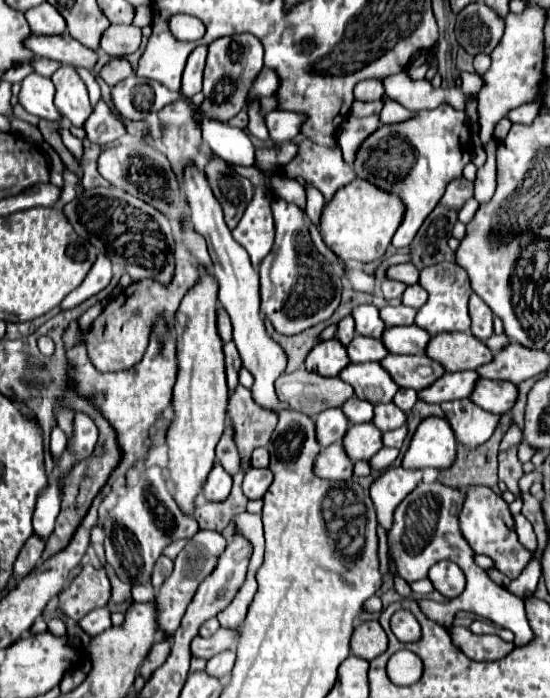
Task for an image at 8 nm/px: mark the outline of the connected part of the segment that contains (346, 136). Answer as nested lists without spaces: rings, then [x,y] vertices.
[[[351,117],[347,119],[341,129],[337,131],[337,143],[343,151],[345,163],[353,163],[353,153],[357,153],[357,145],[361,145],[361,141],[365,141],[365,137],[369,137],[369,133],[375,133],[379,127],[379,117],[365,117],[365,119],[357,119]]]

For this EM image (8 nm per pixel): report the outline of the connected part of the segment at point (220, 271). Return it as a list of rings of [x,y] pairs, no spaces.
[[[185,163],[183,189],[185,189],[187,201],[189,201],[189,209],[191,209],[189,217],[191,217],[193,229],[199,235],[203,235],[205,241],[207,241],[207,249],[209,249],[209,255],[211,255],[211,261],[213,261],[213,275],[219,281],[219,301],[221,301],[221,305],[225,307],[225,311],[229,313],[229,317],[233,321],[233,339],[235,339],[235,345],[241,353],[243,367],[247,371],[251,371],[251,375],[255,377],[255,383],[251,387],[253,399],[255,399],[257,405],[261,405],[265,409],[279,411],[281,403],[275,395],[273,383],[285,371],[287,355],[281,349],[281,345],[267,335],[265,321],[263,321],[263,315],[259,311],[259,303],[261,303],[259,273],[253,269],[247,251],[231,237],[231,231],[229,231],[229,227],[225,225],[225,219],[223,219],[221,203],[215,199],[213,191],[209,189],[207,177],[199,169],[197,163]]]

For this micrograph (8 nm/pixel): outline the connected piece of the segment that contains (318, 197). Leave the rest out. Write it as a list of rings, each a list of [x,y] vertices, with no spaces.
[[[307,185],[307,211],[305,213],[307,213],[307,217],[311,219],[311,223],[315,227],[319,227],[319,219],[321,219],[321,213],[323,213],[323,205],[325,205],[323,195],[315,187]]]

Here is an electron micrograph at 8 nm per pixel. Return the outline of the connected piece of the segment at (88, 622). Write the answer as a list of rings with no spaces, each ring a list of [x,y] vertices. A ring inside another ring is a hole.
[[[103,607],[103,609],[95,609],[91,611],[87,617],[83,617],[79,621],[79,627],[83,627],[83,631],[87,631],[91,637],[103,633],[105,629],[111,627],[111,613]]]

